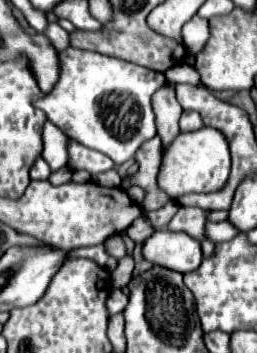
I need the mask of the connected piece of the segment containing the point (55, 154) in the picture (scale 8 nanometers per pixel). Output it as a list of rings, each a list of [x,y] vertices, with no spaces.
[[[46,122],[43,126],[42,139],[44,144],[42,158],[48,162],[50,170],[56,172],[62,166],[66,166],[66,142],[68,142],[68,138],[52,122]]]

